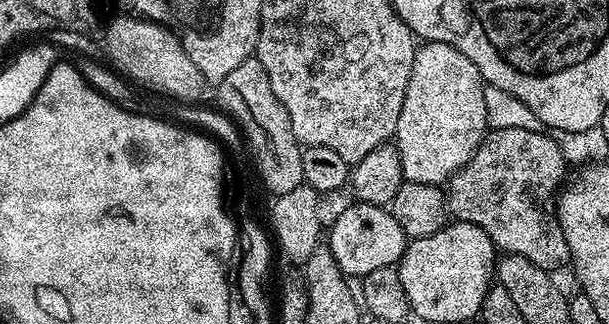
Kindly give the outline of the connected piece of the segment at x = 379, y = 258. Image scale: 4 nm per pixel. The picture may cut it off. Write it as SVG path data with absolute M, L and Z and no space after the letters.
M358 201L352 202L351 207L345 209L345 213L332 223L325 239L326 246L333 253L333 261L337 261L346 276L364 276L377 269L395 267L403 258L408 242L406 232L387 207Z

